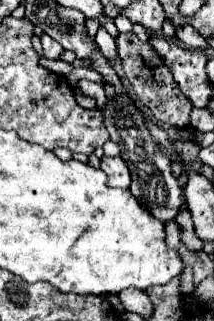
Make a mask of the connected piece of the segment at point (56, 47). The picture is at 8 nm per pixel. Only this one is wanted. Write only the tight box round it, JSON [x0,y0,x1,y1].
[40,34,64,60]

